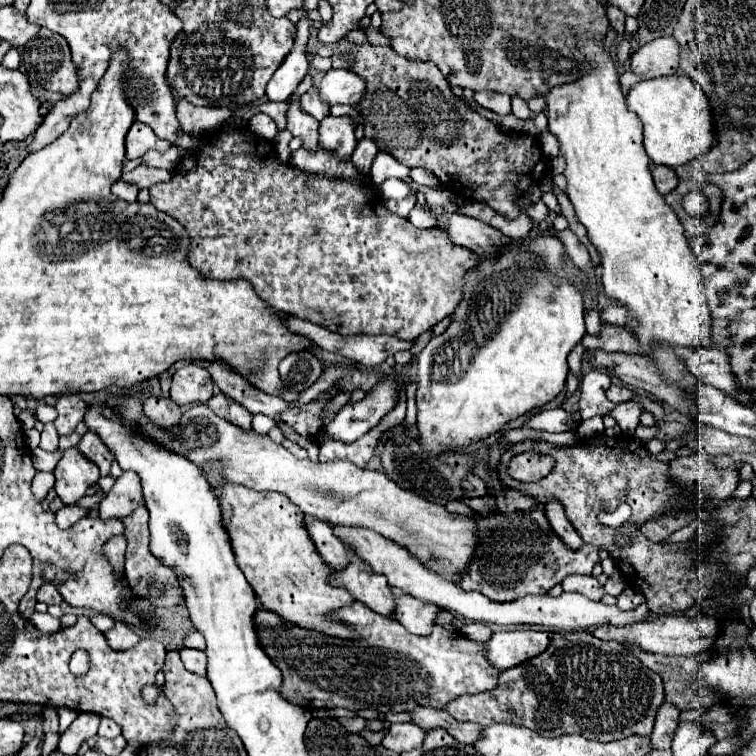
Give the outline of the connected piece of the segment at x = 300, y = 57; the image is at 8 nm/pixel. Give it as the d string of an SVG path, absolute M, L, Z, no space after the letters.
M304 17L298 23L298 37L296 37L294 51L288 55L288 59L284 59L284 63L274 73L272 81L268 81L266 85L266 97L270 101L288 101L290 95L296 91L296 87L302 83L302 79L308 73L308 59L304 53L308 35L310 35L308 23L310 23L308 17Z

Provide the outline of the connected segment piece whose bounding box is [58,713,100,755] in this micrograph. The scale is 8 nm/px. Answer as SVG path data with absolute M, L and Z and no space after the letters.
M78 713L78 717L74 719L74 723L62 733L60 737L60 751L62 753L78 753L80 745L96 735L96 729L98 729L98 723L100 723L100 715L96 713Z

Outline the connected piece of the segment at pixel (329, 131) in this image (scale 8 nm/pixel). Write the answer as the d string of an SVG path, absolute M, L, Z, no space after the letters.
M332 117L320 121L320 143L328 147L328 151L336 151L340 159L348 159L356 147L354 137L354 121L352 117Z

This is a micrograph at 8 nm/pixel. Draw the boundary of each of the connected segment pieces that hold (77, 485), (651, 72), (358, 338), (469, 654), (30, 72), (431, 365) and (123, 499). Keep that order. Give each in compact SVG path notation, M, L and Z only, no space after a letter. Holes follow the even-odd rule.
M66 449L64 457L58 461L56 469L56 495L64 505L78 505L82 497L86 497L86 489L100 479L100 471L94 463L86 463L86 459L76 449Z
M660 37L640 47L630 59L630 71L642 81L674 75L678 69L680 47L672 37Z
M292 315L288 317L288 329L308 337L320 349L344 355L366 367L376 367L396 351L406 351L414 345L414 341L404 341L394 335L338 335L308 321L298 321Z
M356 601L350 607L334 611L330 617L350 621L350 627L356 629L362 639L358 641L340 641L336 637L326 637L318 631L308 631L300 627L292 627L284 623L276 613L258 609L256 613L256 629L260 637L260 645L272 663L282 671L284 683L280 693L284 699L304 707L304 709L334 709L344 707L350 711L356 709L376 709L380 713L400 713L412 711L420 707L436 707L444 709L446 703L460 695L472 695L482 691L492 691L498 685L500 671L492 667L486 659L486 645L470 641L460 631L448 631L442 625L436 625L430 637L418 637L406 631L398 621L384 619L376 615L372 609L364 607L364 603Z
M40 29L40 33L30 39L24 47L18 49L22 61L20 61L20 71L28 77L28 81L32 85L40 85L46 91L54 91L54 93L62 93L62 95L70 95L76 91L78 87L78 73L74 63L70 63L70 47L68 43L62 39L62 35L52 33L48 29Z
M530 235L526 239L514 241L510 247L506 247L500 257L496 261L486 261L480 259L478 267L474 271L470 271L470 275L466 275L464 279L464 301L460 303L460 307L454 313L454 321L450 323L450 327L438 335L432 337L430 343L420 351L418 355L418 391L416 391L416 407L418 407L418 439L420 445L430 453L430 455L442 455L444 451L456 451L458 447L466 447L470 443L476 443L480 439L486 439L494 433L498 433L506 423L550 403L552 399L556 399L560 395L560 391L566 385L566 375L568 375L568 363L566 357L572 351L572 347L582 341L586 327L584 327L584 301L582 295L578 291L578 287L566 279L562 275L562 253L564 253L564 245L556 239L556 237L548 237L548 235ZM548 275L558 275L562 279L562 285L554 285L550 283Z
M132 471L122 473L122 477L116 479L110 493L100 501L100 517L102 519L124 519L132 515L140 505L144 503L138 475Z

